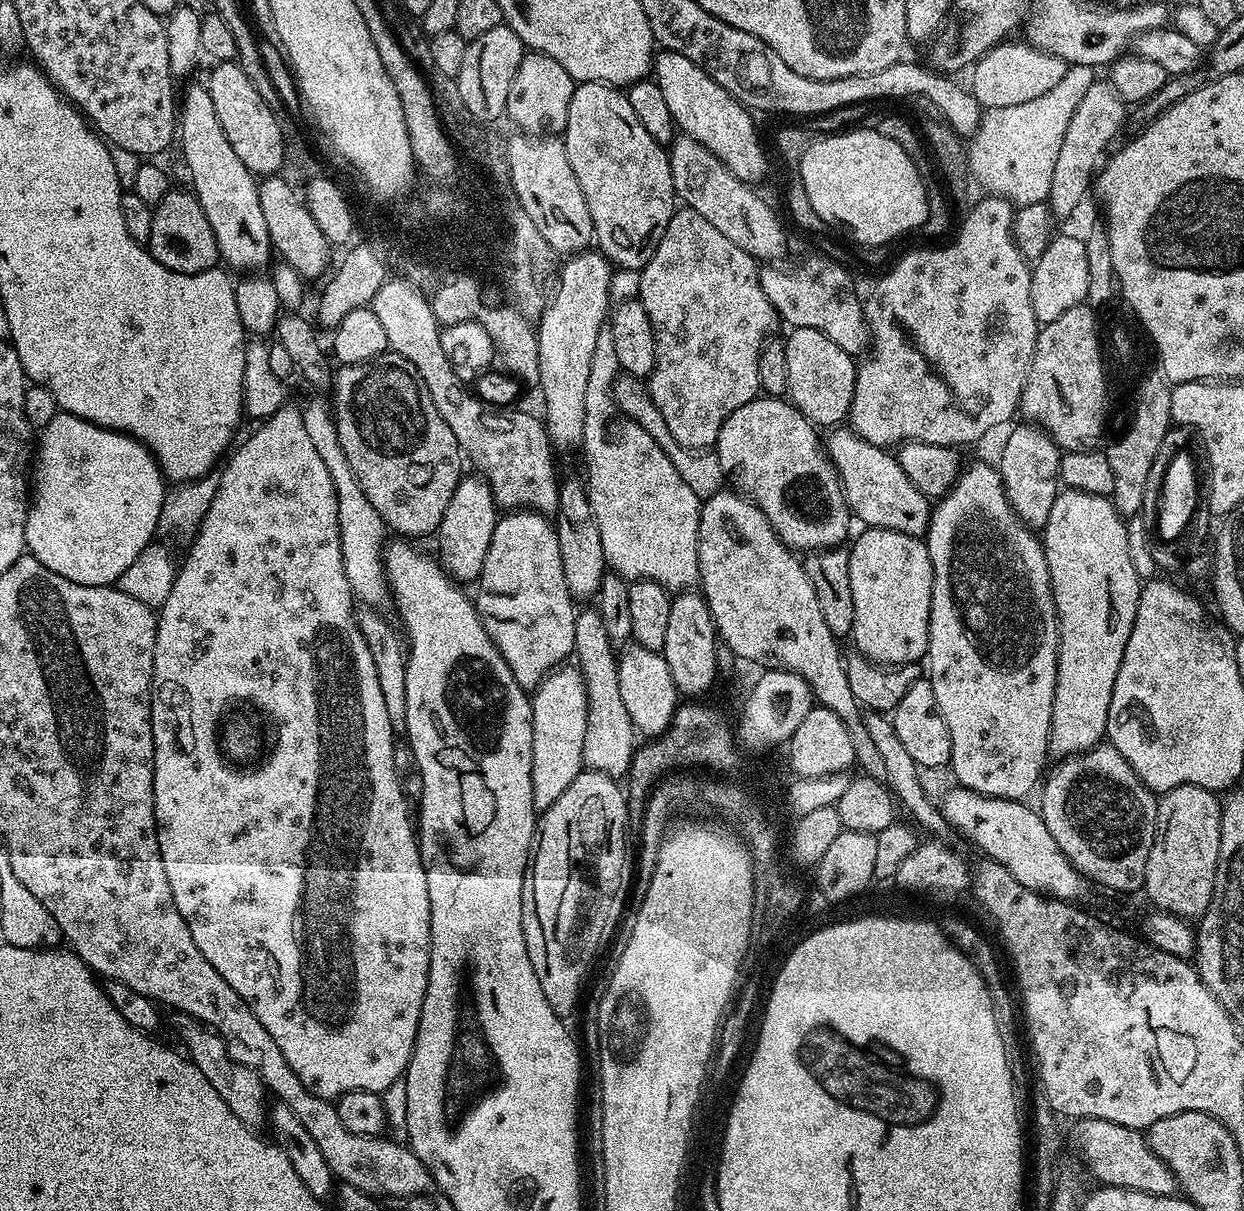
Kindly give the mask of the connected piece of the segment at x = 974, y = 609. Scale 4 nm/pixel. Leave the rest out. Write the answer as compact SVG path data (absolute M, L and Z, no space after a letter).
M972 464L969 468L967 465L961 471L960 477L955 484L935 501L928 518L926 543L928 553L932 559L932 601L930 602L930 622L928 623L926 679L932 684L936 708L942 714L942 718L950 730L950 742L952 743L950 769L952 768L953 774L956 775L955 783L959 787L969 788L990 798L1023 801L1028 798L1024 796L1030 795L1032 791L1034 791L1033 793L1037 791L1038 785L1046 772L1044 763L1050 760L1048 739L1050 738L1050 722L1054 710L1054 686L1058 674L1060 635L1058 634L1056 603L1050 586L1050 570L1042 567L1039 559L1031 560L1028 557L1039 557L1041 555L1041 541L1038 539L1037 533L1025 524L1018 513L1010 506L999 471L993 465L991 468L988 464Z

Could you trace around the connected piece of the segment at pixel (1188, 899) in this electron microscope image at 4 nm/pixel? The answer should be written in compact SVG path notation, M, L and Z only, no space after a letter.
M1196 784L1171 788L1159 797L1154 842L1142 889L1159 911L1181 918L1199 918L1210 906L1220 857L1221 807L1217 793Z

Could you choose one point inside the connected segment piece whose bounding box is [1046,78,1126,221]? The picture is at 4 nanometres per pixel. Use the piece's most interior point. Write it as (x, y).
(1100, 115)

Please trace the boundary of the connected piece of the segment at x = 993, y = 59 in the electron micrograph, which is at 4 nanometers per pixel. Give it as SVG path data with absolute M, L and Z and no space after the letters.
M1027 42L1012 43L996 45L982 59L977 60L971 69L973 72L970 91L979 102L981 109L1018 106L1020 102L1030 102L1032 98L1038 98L1048 90L1054 90L1054 86L1062 82L1066 67L1062 58L1051 56Z

